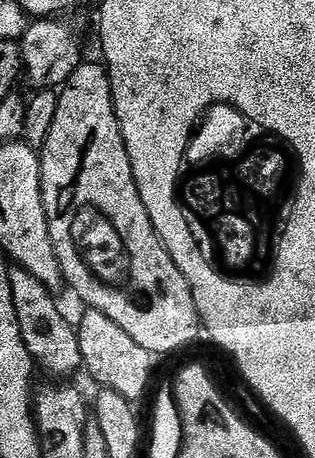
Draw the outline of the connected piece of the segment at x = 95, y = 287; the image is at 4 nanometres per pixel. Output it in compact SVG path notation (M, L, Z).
M81 61L78 69L70 76L70 80L64 83L59 91L58 113L54 116L50 136L46 136L46 144L39 147L38 150L40 175L42 176L42 204L46 208L50 240L54 244L54 252L58 256L58 264L64 273L67 289L72 289L85 302L83 305L87 309L102 312L102 316L110 316L110 320L114 320L114 324L118 324L118 328L122 328L122 332L126 332L132 339L138 340L138 344L142 344L142 348L146 348L153 356L172 354L175 350L190 345L199 334L202 334L200 313L196 311L194 296L190 292L190 284L186 280L186 276L182 276L182 272L178 272L178 264L174 264L170 252L166 252L166 248L160 243L154 224L146 212L146 204L142 204L142 196L138 192L138 184L134 180L130 168L130 156L126 152L126 144L122 140L118 116L114 112L110 76L107 69L99 61L96 62Z

